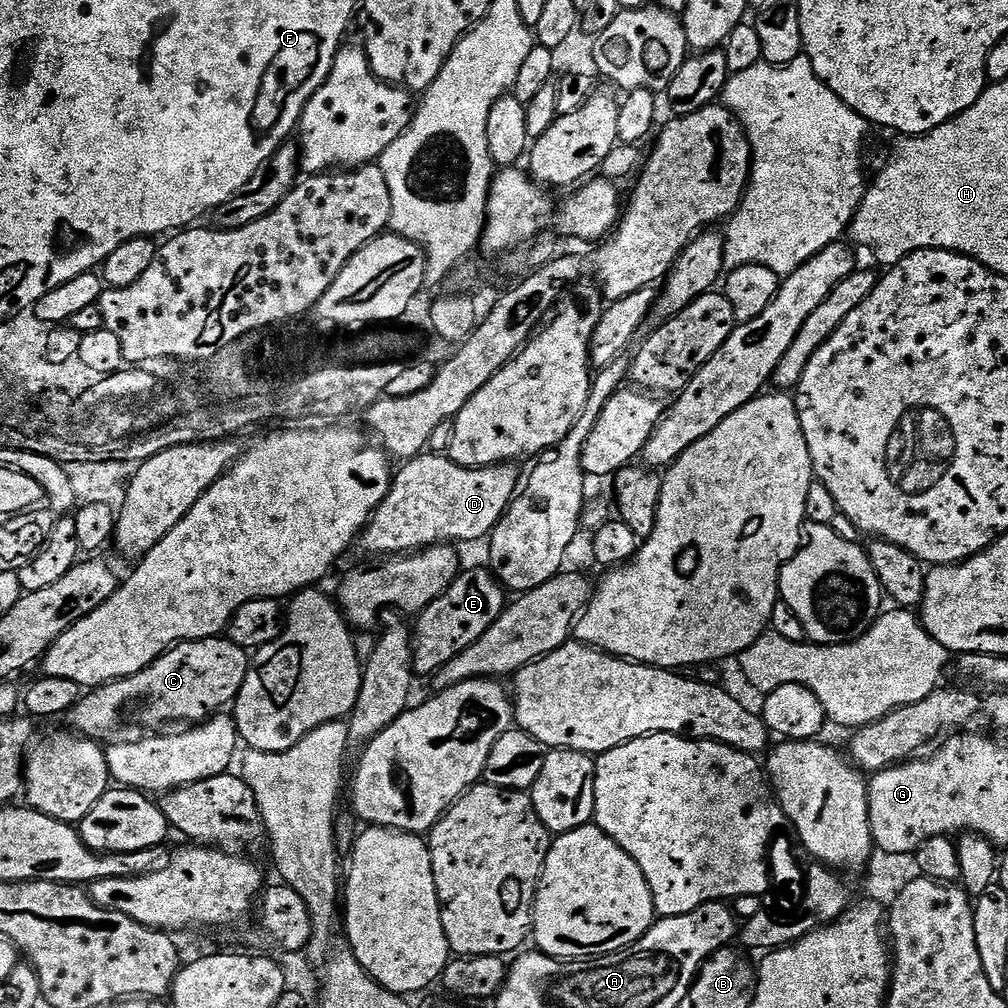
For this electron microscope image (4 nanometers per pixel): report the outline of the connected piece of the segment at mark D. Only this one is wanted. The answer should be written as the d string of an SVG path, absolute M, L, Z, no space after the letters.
M421 454L399 467L386 498L358 537L358 548L360 544L362 551L376 556L372 558L411 554L437 544L483 541L491 537L522 484L522 472L520 476L516 469L519 467L512 462L491 464L488 468L463 468L447 455Z

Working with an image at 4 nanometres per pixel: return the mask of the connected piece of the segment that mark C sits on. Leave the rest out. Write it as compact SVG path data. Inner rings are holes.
M211 636L205 640L185 640L163 652L146 670L85 691L66 720L81 737L105 745L142 740L146 730L163 729L163 724L175 720L181 720L184 726L195 726L235 701L242 682L246 682L249 663L249 653L230 639Z

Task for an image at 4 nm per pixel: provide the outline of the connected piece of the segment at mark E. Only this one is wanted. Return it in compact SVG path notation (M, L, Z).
M487 567L461 571L452 585L415 617L412 634L412 667L415 675L431 677L466 650L504 613L506 589Z

